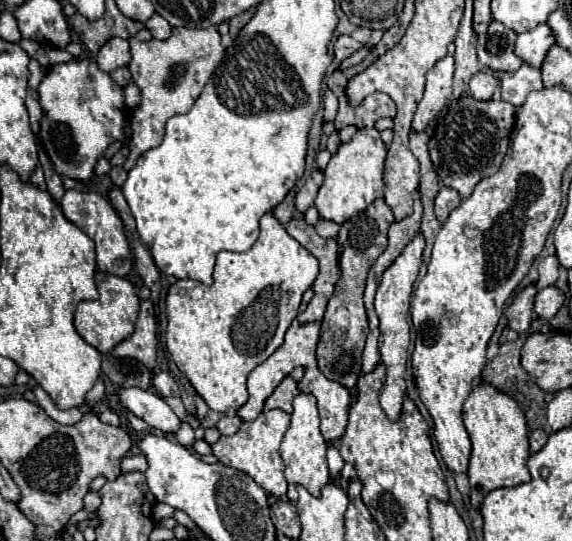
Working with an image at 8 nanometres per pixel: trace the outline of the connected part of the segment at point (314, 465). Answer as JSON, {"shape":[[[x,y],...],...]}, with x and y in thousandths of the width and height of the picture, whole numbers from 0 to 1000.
{"shape":[[[521,728],[514,736],[514,762],[510,762],[510,784],[497,802],[493,824],[490,824],[490,843],[500,858],[500,887],[510,895],[524,895],[542,913],[556,913],[570,891],[577,891],[573,880],[573,861],[570,861],[570,813],[559,802],[559,773],[556,773],[556,754],[552,754],[552,736],[545,728]]]}

